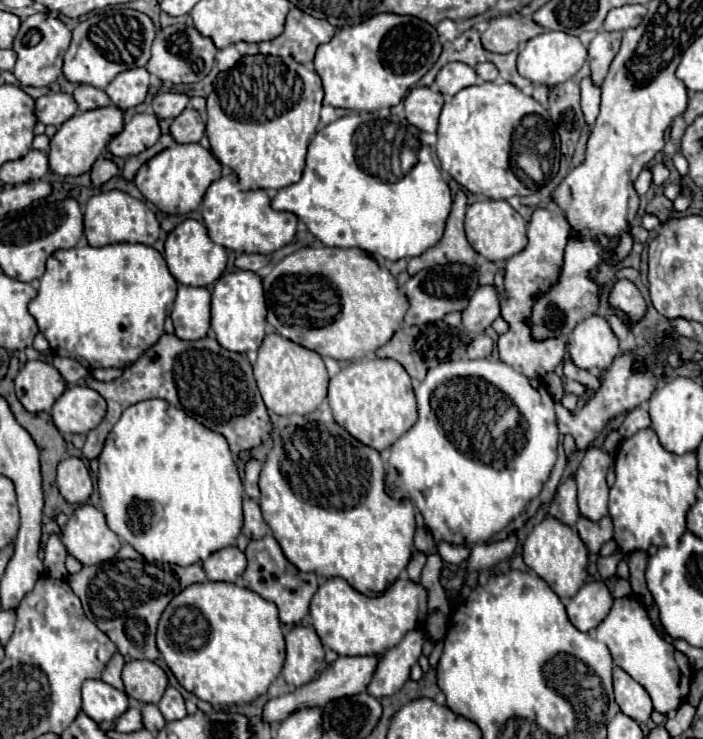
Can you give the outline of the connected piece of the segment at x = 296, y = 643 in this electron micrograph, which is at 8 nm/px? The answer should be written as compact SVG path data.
M297 625L285 635L287 659L283 665L283 679L291 687L309 683L323 665L323 645L313 627Z

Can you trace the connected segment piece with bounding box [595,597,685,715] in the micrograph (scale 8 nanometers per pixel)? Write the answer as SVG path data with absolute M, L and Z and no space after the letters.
M631 597L615 599L609 615L595 629L595 637L609 647L613 663L625 669L625 673L629 673L639 685L645 687L645 691L653 701L653 709L657 713L667 715L669 711L677 709L685 701L681 693L679 661L675 659L677 649L669 641L657 635L647 611L641 607L637 599L631 599Z

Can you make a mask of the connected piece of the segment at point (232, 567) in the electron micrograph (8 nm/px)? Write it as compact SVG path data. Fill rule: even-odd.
M225 547L221 551L215 551L205 563L203 569L207 573L209 581L227 581L237 583L241 579L241 573L245 573L245 553L239 547Z

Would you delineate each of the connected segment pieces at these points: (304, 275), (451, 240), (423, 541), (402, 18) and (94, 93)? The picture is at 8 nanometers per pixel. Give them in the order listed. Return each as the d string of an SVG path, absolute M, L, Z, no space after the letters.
M305 247L305 249L299 249L299 251L291 253L291 255L287 255L283 261L279 261L271 269L271 273L267 277L263 277L263 289L265 289L265 297L267 297L267 307L273 313L273 317L269 317L269 321L275 325L275 331L279 335L283 335L283 337L287 337L287 339L311 349L311 351L317 351L321 357L333 357L337 361L353 361L353 359L361 359L361 357L377 351L381 345L385 345L391 339L391 335L397 331L397 327L401 325L403 315L407 311L407 299L403 297L401 289L397 287L395 277L385 267L377 265L377 261L371 255L367 255L363 249L337 249L337 247L333 247L333 249L331 247Z
M459 191L453 201L453 209L447 219L443 239L437 245L433 245L431 249L427 249L423 255L409 259L407 271L411 277L415 277L425 267L447 265L447 263L465 263L465 265L477 269L477 253L469 245L465 231L463 231L465 211L467 211L467 195L463 191Z
M417 529L417 533L415 533L415 549L421 551L421 553L425 553L425 555L437 553L435 539L431 537L431 533L427 529Z
M379 13L355 27L345 27L337 31L337 35L321 45L315 55L315 73L323 81L325 99L323 105L353 109L353 111L377 111L383 107L393 107L403 101L407 91L435 65L441 53L441 43L437 39L435 27L429 23L409 17L409 15L395 15L395 13Z
M79 85L73 91L73 97L79 105L79 111L89 111L89 109L97 109L97 107L107 107L111 105L107 93L103 89L91 87L91 85Z

